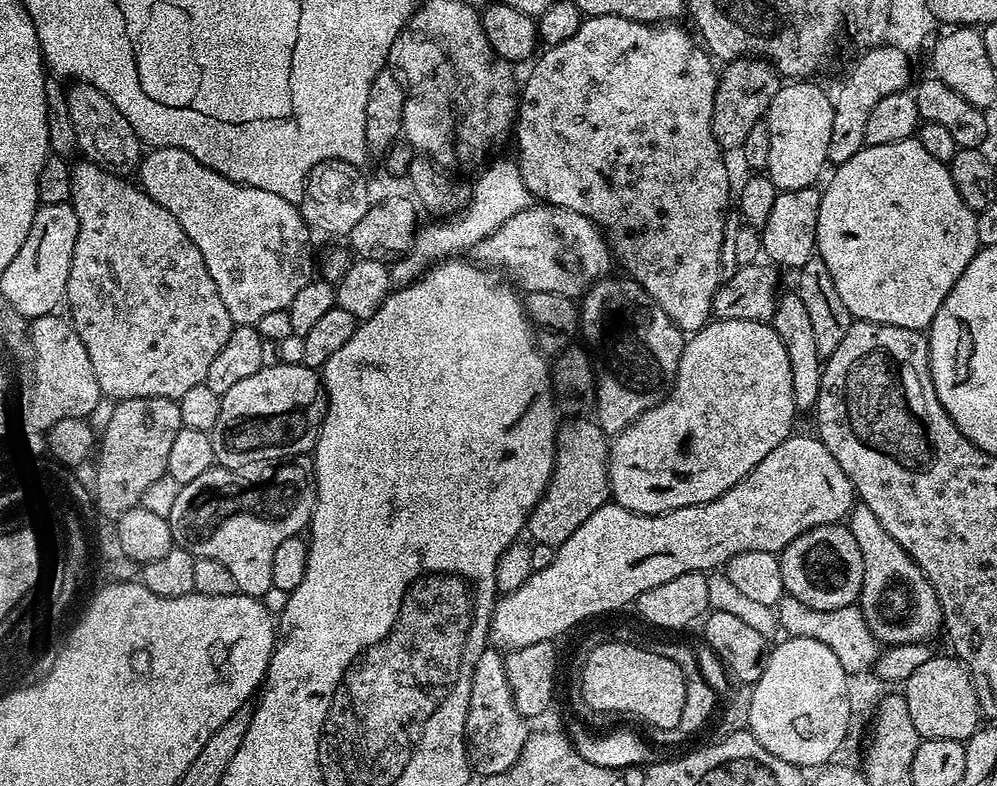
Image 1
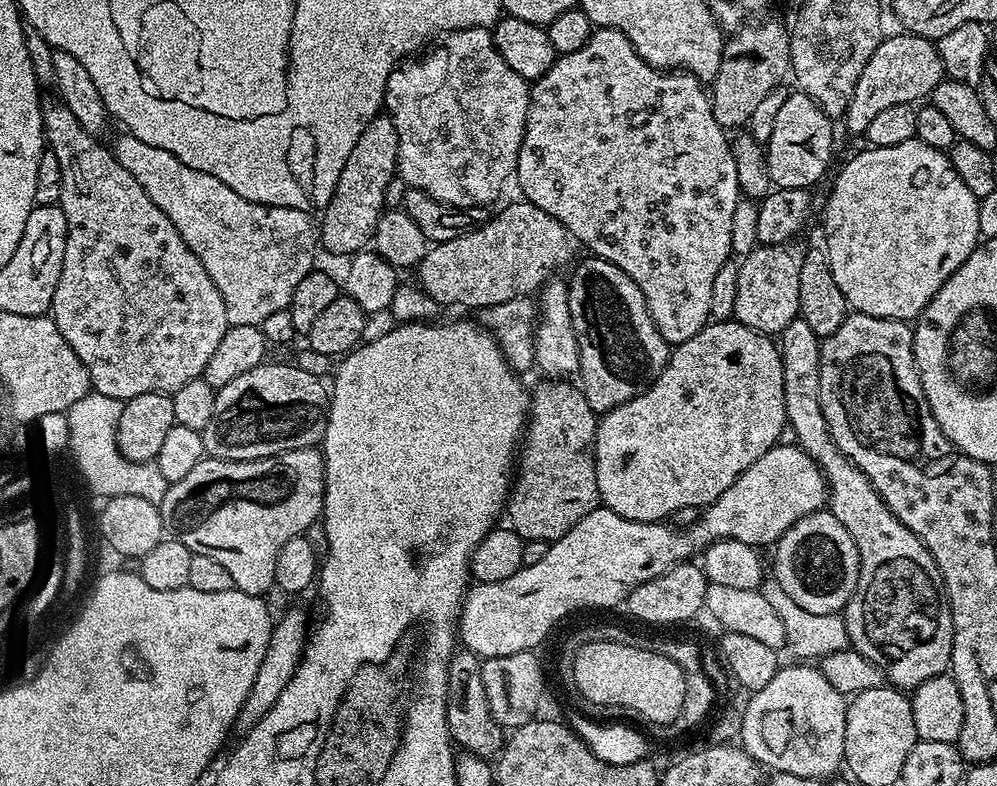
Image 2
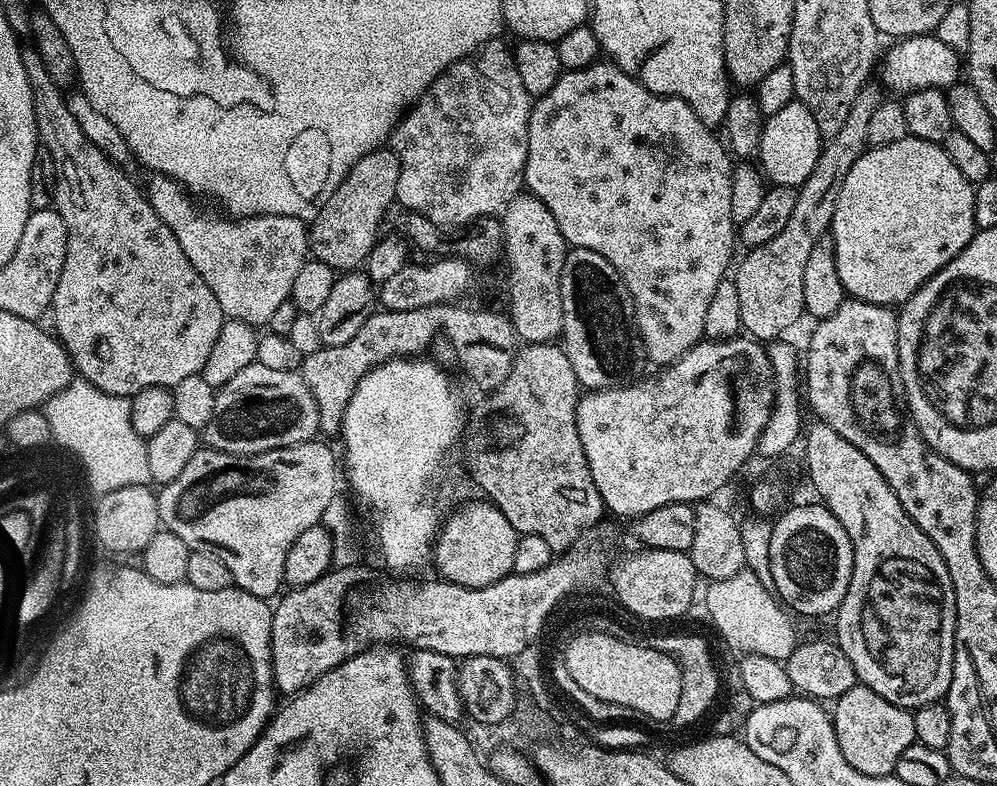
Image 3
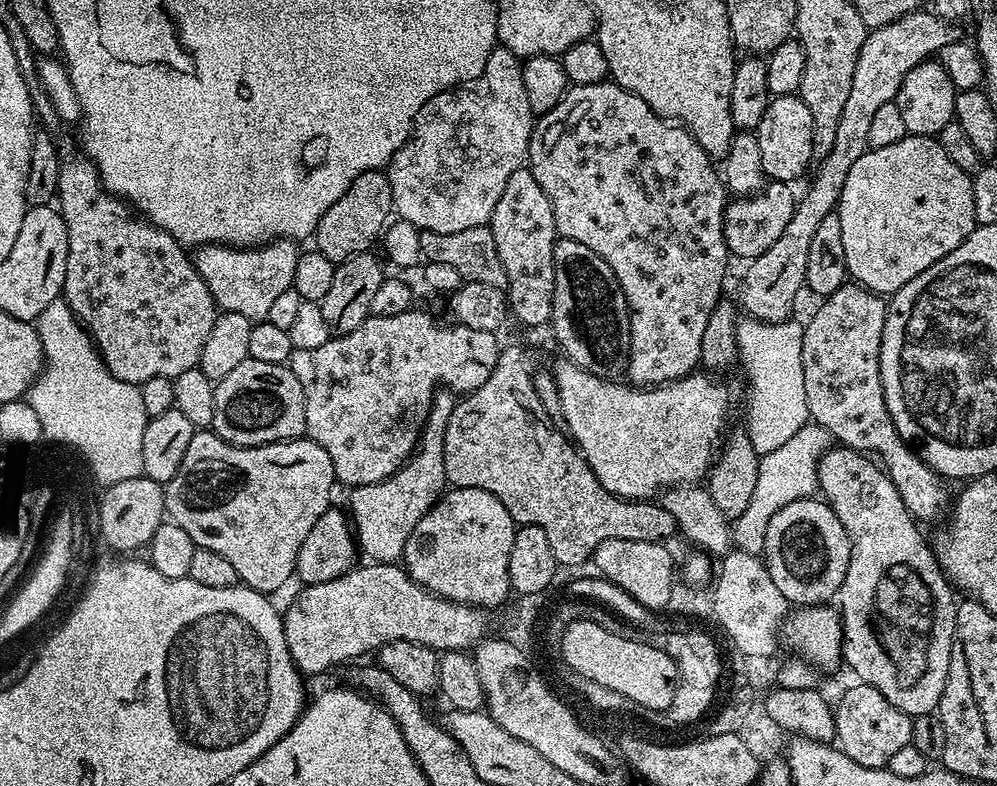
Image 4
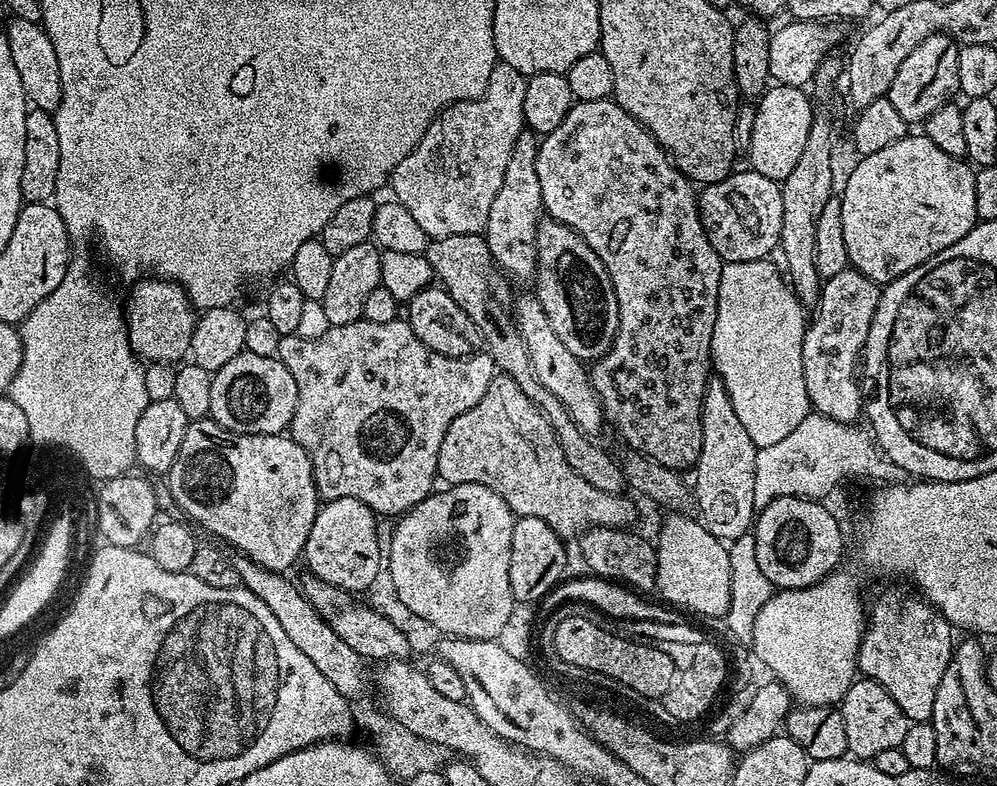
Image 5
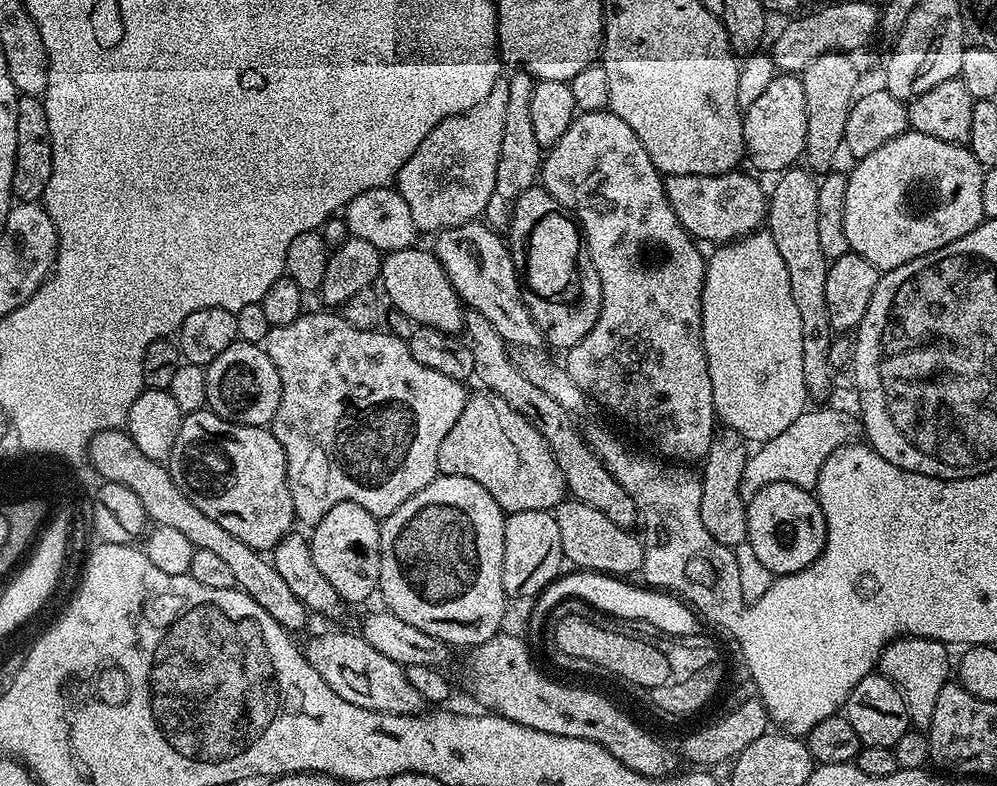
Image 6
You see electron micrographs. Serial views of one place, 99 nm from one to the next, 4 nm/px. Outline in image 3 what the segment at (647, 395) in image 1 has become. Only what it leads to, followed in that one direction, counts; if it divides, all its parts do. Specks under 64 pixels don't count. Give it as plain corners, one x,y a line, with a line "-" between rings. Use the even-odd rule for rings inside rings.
569,247
562,262
562,347
574,366
581,389
618,388
643,377
646,357
644,340
636,329
636,312
624,280
598,254
589,248

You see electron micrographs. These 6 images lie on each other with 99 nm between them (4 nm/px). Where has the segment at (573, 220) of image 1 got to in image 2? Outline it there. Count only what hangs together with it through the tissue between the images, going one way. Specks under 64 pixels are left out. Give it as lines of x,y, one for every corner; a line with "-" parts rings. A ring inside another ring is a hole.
520,198
517,201
517,204
506,205
493,220
486,221
484,228
464,232
453,240
441,239
427,249
418,265
418,287
429,300
440,306
461,304
462,307
473,310
498,306
502,302
510,302
510,298
532,296
553,279
554,274
559,273
556,272
559,268
567,269
573,263
574,241
566,226
562,226
558,218
546,214
546,210
538,210
538,206
534,206
529,200

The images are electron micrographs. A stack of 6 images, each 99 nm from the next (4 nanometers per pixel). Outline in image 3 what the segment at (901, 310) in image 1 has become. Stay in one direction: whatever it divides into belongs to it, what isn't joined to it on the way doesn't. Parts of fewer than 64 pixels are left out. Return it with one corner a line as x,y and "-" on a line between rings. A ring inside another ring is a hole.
908,135
898,142
869,147
858,162
850,166
850,174
846,174
842,190
838,190
838,206
834,206
830,229
838,262
838,278
842,278
845,293
851,299
871,304
904,305
976,235
975,197
973,184
962,178
958,166
950,162
939,144

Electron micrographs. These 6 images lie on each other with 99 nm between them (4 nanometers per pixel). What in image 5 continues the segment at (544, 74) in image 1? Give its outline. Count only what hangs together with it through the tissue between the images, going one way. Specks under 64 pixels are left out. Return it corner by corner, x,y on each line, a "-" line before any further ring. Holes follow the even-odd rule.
611,98
594,102
582,100
573,103
566,118
562,118
562,126
558,126
558,130
547,133
539,141
536,150
536,165
538,166
538,186
542,186
543,211
551,219
574,229
590,246
590,250
594,250
594,254
598,254
602,266
608,271
608,277
614,286
614,294
618,298
620,325
616,331
616,337
608,353
595,361
590,368
590,379
600,398
600,407
604,409
605,421
616,427
617,434
625,440
623,443
627,447
636,449
654,463
675,470
691,469
702,450
700,407
704,401
704,391
708,389
710,349
716,321
716,307
718,306
718,286
725,266
725,261
720,259
714,246
710,246
708,235
702,226
698,192
693,181
677,170
676,165
669,160
668,153
660,147
659,142

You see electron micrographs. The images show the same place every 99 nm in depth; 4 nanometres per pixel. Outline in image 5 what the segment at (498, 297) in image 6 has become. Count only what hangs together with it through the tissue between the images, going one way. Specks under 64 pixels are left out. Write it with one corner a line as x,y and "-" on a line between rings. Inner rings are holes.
535,294
517,298
514,319
522,342
526,342
526,350
530,354
534,374
538,374
538,382
542,382
542,386
546,386
546,390
550,390
550,394
554,394
554,398
558,398
558,402
568,408
570,418
574,418
574,422
583,432
596,434
600,427
605,427
606,421
585,361
570,354
570,350
562,346
562,338
554,334
554,326
550,326
550,318
546,318
542,302
538,302

